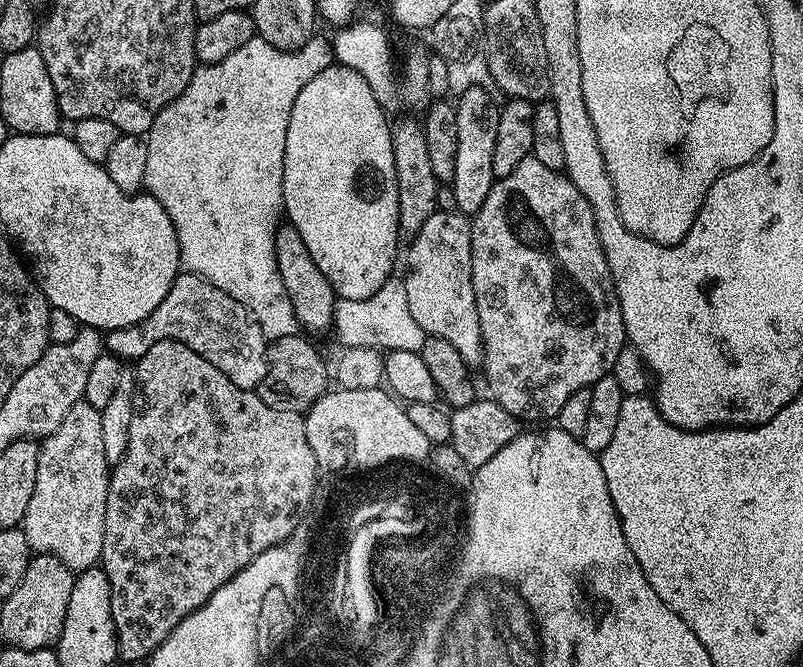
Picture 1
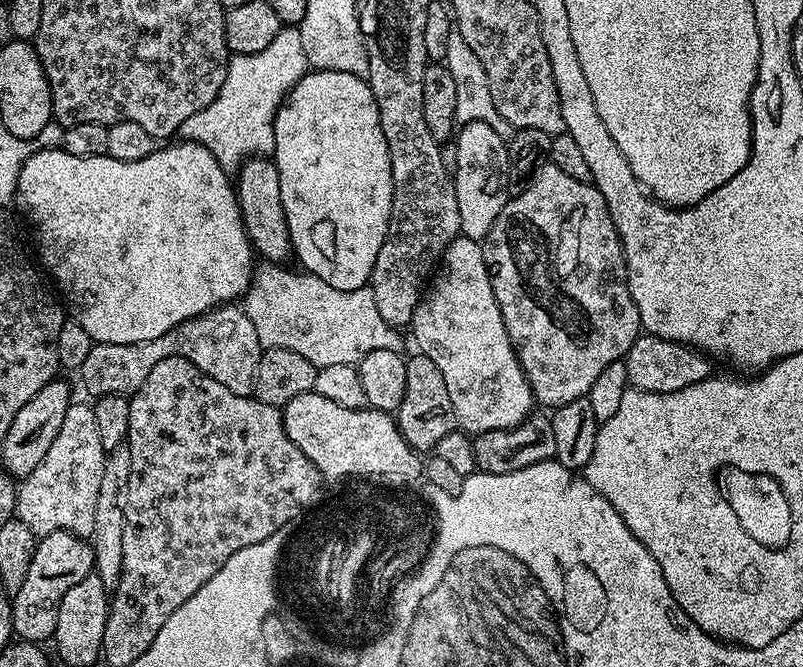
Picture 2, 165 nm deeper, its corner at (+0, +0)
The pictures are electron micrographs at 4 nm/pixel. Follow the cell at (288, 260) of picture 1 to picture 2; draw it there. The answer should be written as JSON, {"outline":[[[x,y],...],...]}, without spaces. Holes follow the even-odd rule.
{"outline":[[[253,156],[240,165],[234,176],[234,204],[235,207],[236,204],[240,207],[240,220],[244,223],[244,232],[248,235],[249,242],[253,244],[251,247],[257,253],[260,251],[267,263],[287,265],[294,253],[282,206],[282,186],[278,182],[275,159]]]}

